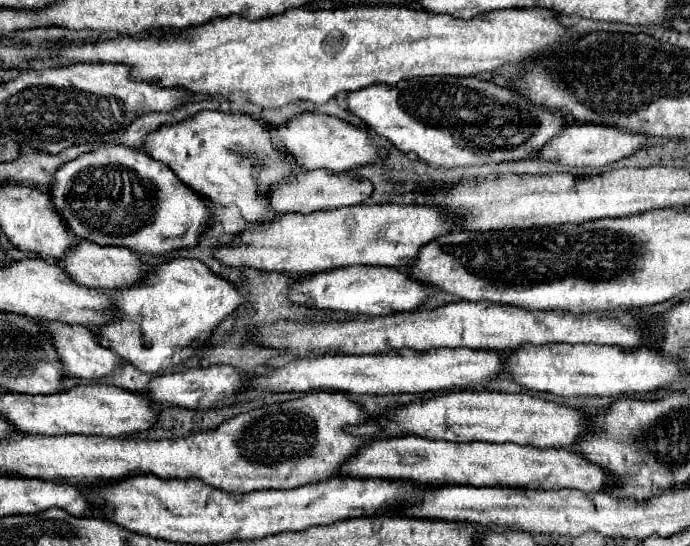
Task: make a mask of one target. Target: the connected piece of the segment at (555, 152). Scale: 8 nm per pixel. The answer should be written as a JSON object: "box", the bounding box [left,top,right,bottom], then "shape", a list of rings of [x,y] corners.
{"box":[541,124,651,168],"shape":[[[571,124],[569,128],[565,128],[565,132],[561,136],[557,136],[557,140],[551,140],[545,146],[545,152],[541,152],[541,160],[551,160],[551,162],[561,162],[565,166],[579,166],[579,168],[601,168],[601,166],[611,166],[615,162],[619,162],[621,158],[627,158],[631,154],[635,154],[637,150],[649,146],[651,136],[639,134],[639,132],[629,132],[629,130],[621,130],[617,126],[605,126],[605,124]]]}

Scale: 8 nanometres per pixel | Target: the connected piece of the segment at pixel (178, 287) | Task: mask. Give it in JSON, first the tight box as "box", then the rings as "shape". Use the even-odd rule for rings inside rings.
{"box":[99,258,245,374],"shape":[[[175,258],[157,266],[141,286],[111,296],[113,302],[121,304],[125,316],[109,324],[109,328],[99,328],[101,344],[109,344],[123,360],[149,374],[185,366],[209,342],[215,328],[245,302],[245,292],[233,282],[191,258]]]}

